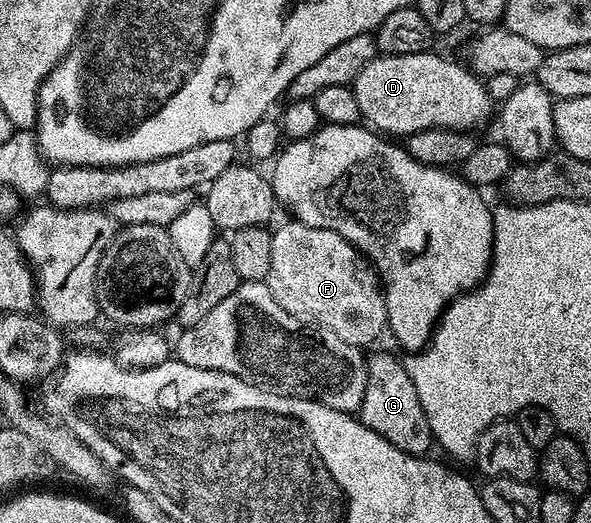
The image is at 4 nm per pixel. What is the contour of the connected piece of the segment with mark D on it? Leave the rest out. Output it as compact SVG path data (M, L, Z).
M436 50L418 54L402 54L401 56L377 54L374 62L370 62L370 66L366 66L366 70L362 70L362 74L358 74L358 78L350 87L352 93L356 95L361 117L375 131L387 134L389 137L413 136L418 130L430 130L431 128L477 130L476 128L482 127L491 116L493 119L494 102L488 93L487 83L471 68L463 63L460 64L439 56Z

